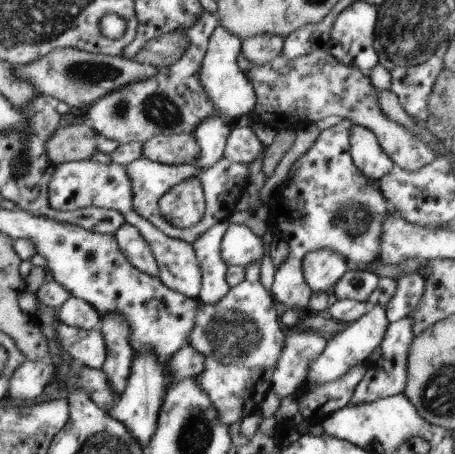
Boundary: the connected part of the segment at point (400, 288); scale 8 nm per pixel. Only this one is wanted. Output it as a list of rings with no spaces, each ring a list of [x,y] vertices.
[[[419,273],[401,275],[395,280],[395,292],[385,306],[390,322],[401,320],[417,306],[423,292],[423,279]]]

